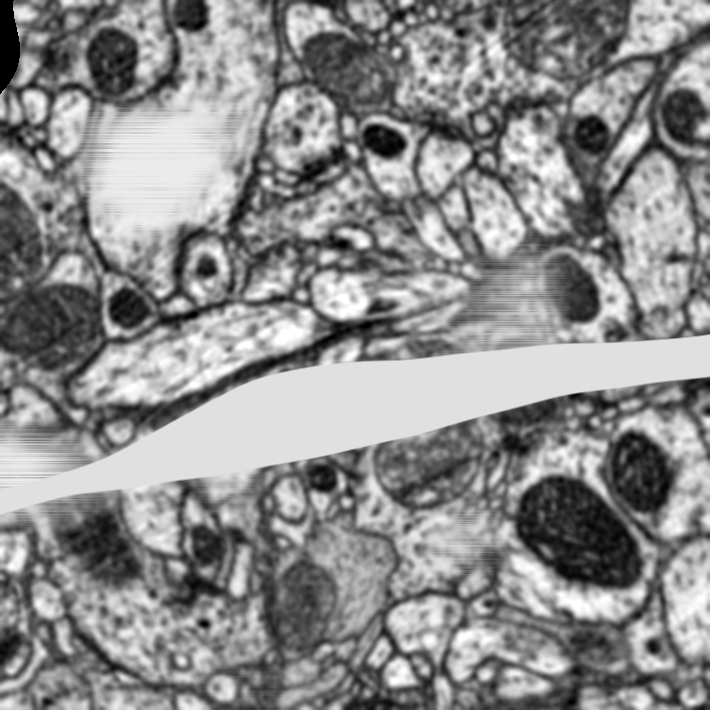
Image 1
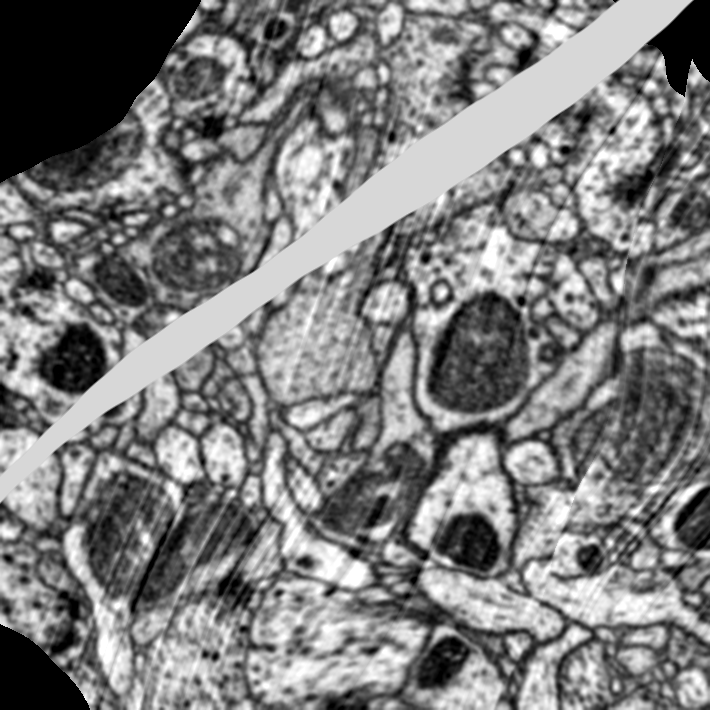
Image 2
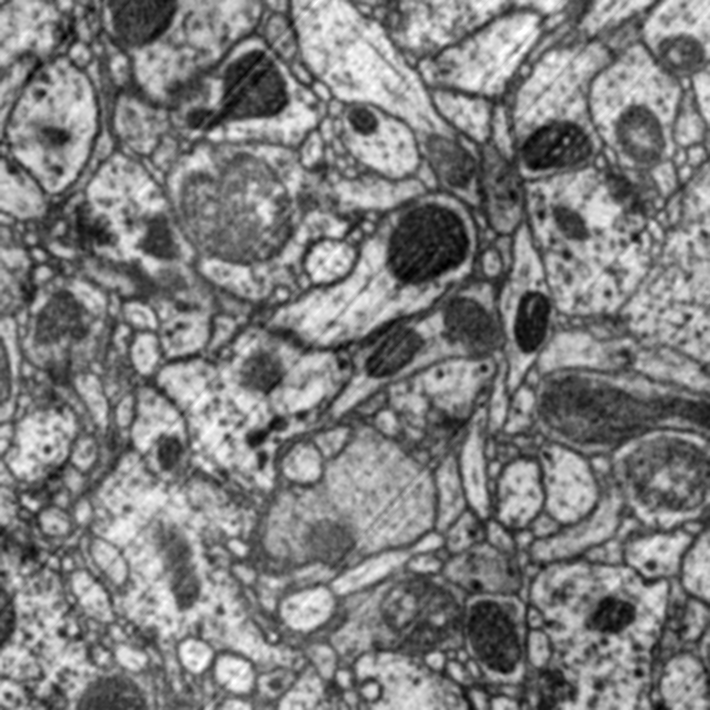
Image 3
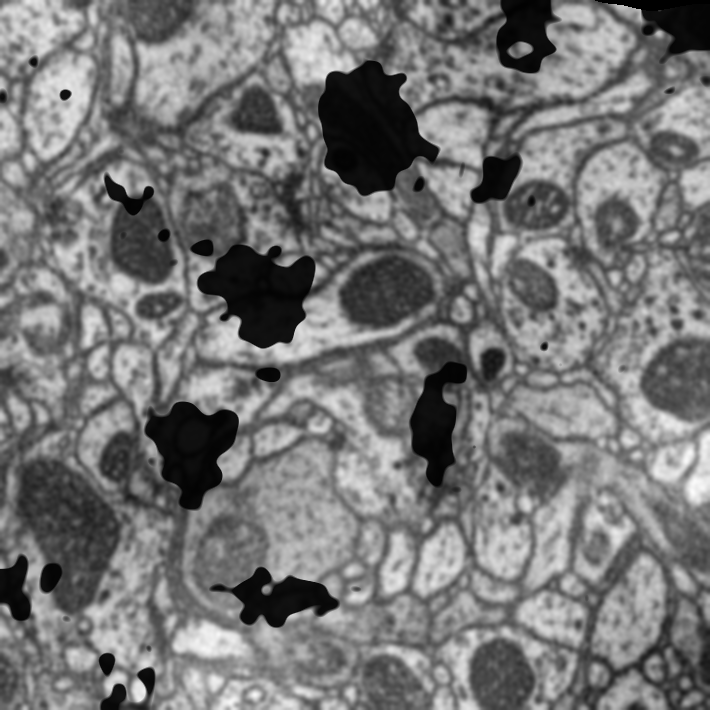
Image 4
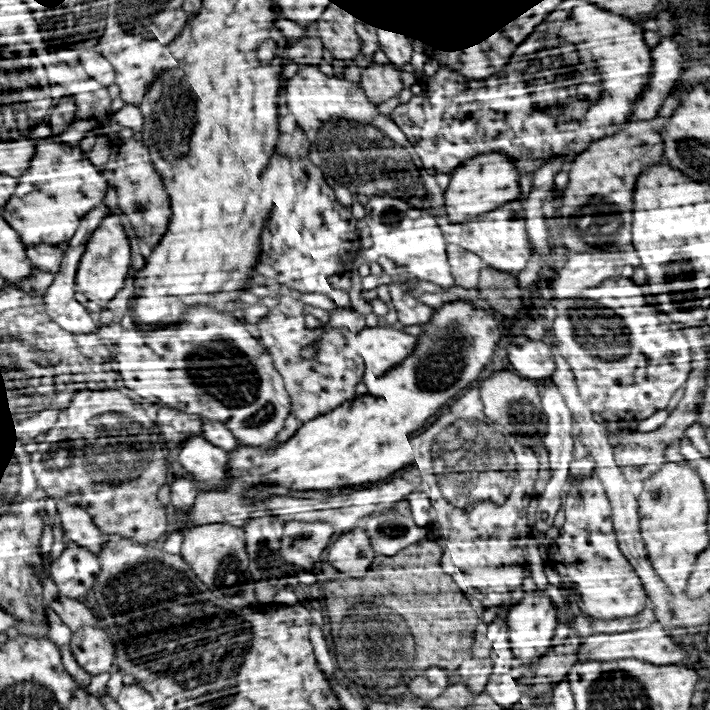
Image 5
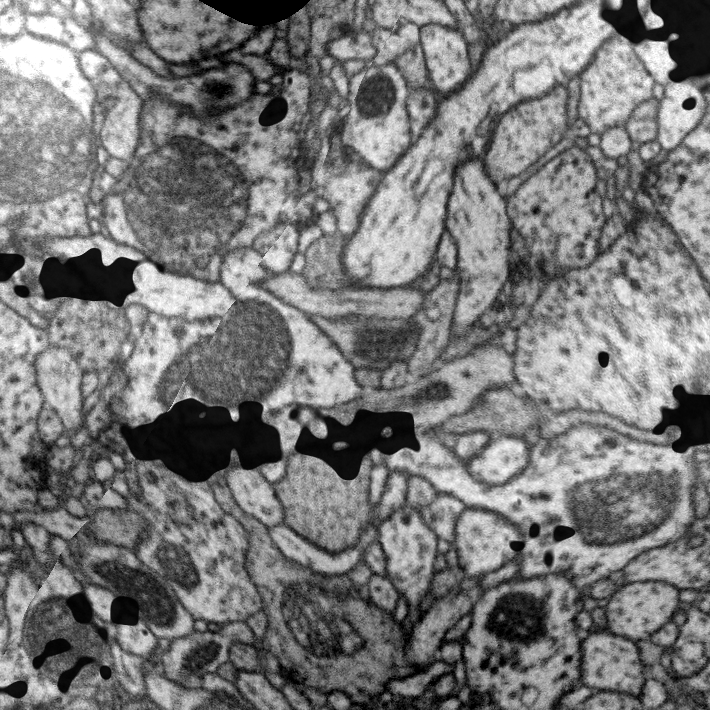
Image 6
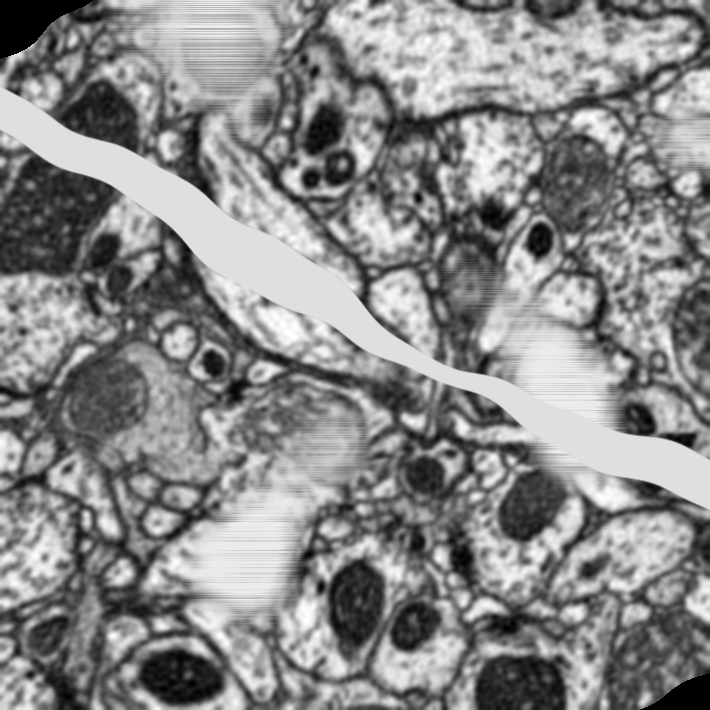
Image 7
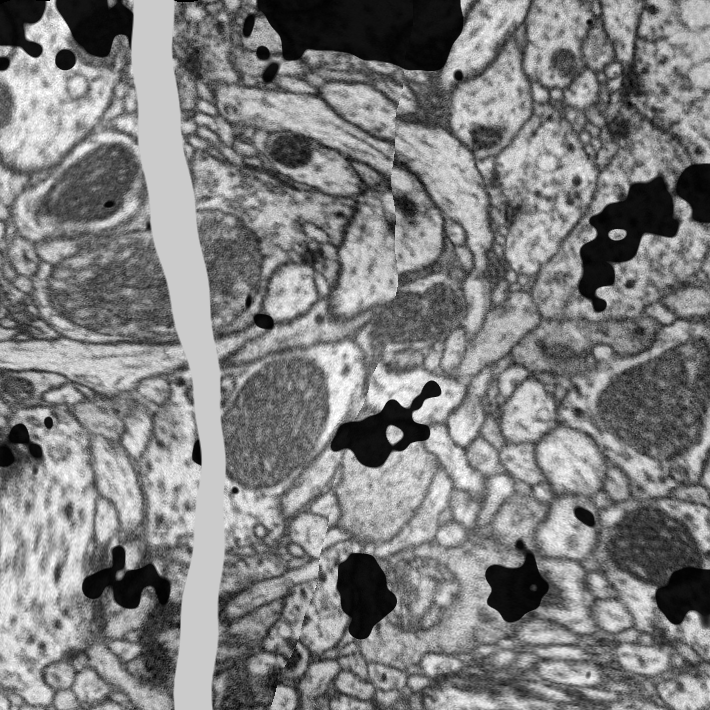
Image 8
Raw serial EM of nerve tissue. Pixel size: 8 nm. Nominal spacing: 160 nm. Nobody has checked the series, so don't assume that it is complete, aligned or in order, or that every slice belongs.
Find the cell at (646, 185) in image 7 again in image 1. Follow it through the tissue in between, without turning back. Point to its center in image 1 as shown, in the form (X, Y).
(373, 16)

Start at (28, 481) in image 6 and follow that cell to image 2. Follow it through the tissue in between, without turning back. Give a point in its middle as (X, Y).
(619, 146)

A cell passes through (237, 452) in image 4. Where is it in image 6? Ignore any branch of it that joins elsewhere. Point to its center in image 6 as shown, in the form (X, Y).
(253, 496)

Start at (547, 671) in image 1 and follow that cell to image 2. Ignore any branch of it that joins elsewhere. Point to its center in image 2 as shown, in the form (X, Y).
(77, 460)

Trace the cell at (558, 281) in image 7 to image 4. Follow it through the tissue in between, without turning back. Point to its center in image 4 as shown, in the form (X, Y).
(452, 133)

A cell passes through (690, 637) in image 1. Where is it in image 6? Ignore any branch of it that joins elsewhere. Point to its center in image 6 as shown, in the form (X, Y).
(642, 609)

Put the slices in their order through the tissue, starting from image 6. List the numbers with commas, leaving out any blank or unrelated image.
6, 8, 2, 3, 4, 5, 7, 1

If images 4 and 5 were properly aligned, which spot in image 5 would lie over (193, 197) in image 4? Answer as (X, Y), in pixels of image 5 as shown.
(261, 319)

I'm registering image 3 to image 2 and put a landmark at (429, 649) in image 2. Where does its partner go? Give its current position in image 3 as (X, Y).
(550, 171)

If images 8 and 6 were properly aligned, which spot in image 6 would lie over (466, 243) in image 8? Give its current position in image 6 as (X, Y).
(459, 279)

